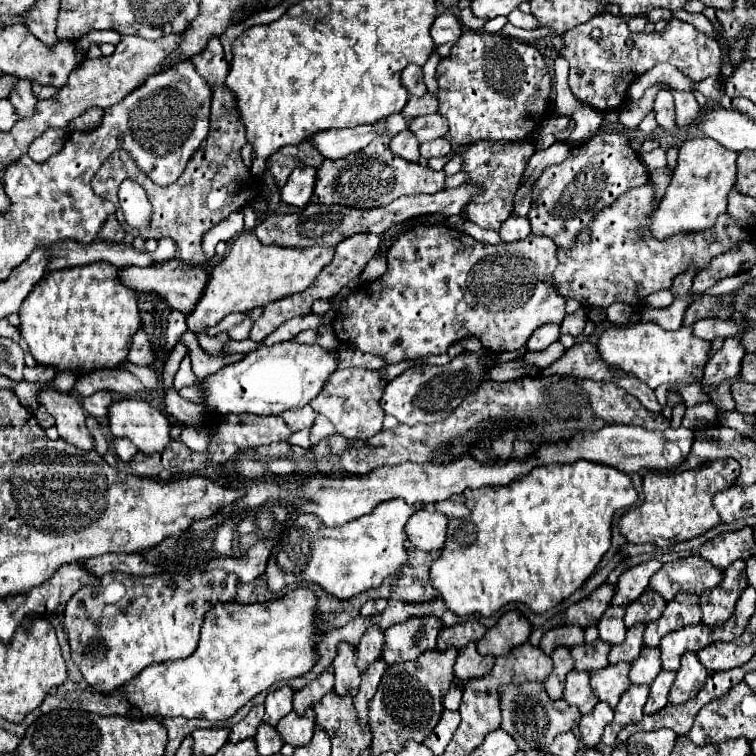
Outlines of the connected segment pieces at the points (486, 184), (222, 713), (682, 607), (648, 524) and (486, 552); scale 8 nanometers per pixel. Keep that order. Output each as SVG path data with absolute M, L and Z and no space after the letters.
M479 140L479 142L469 144L467 148L463 148L463 152L461 152L463 172L467 172L471 176L471 182L483 184L483 188L485 188L485 192L475 196L465 208L465 214L471 222L475 222L477 226L481 226L485 230L499 232L501 224L511 216L515 190L519 188L521 174L523 174L525 164L527 164L527 160L533 152L535 152L535 144L527 142L527 140L525 142Z
M309 588L289 590L285 596L265 604L217 604L211 612L205 614L199 646L189 658L165 664L151 664L137 678L123 686L123 696L133 706L137 706L143 716L161 714L171 718L207 718L211 722L225 720L233 716L241 706L245 706L245 702L265 692L273 684L307 674L319 660L319 652L313 642L313 636L317 632L317 596Z
M683 594L683 602L679 602L679 600L667 602L667 608L661 614L661 618L647 622L643 640L647 646L659 646L659 642L665 634L679 630L687 624L699 624L699 622L701 622L699 596Z
M731 458L723 460L723 476L721 476L721 460L711 462L711 466L701 466L695 470L675 474L657 474L653 470L647 470L643 474L645 500L641 506L631 508L619 518L619 530L631 544L655 544L661 548L685 542L689 538L697 538L721 522L719 514L711 504L711 498L719 490L725 490L731 484L735 484L737 474L739 464Z
M589 460L533 468L529 476L523 476L513 484L465 490L465 496L469 518L449 520L445 546L439 560L433 560L429 570L433 588L457 616L493 616L509 602L523 602L537 614L557 606L581 588L609 550L611 518L615 510L633 506L639 498L625 472Z

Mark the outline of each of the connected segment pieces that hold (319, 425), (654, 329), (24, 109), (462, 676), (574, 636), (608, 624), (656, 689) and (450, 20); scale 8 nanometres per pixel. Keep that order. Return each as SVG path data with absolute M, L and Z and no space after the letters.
M317 416L313 428L311 428L311 444L317 444L321 438L327 438L335 434L333 424L329 424L329 420L325 420L325 416Z
M637 322L631 326L609 324L599 336L595 346L597 346L599 358L605 364L637 376L649 388L657 388L661 384L673 384L673 382L689 384L693 382L693 378L701 380L711 342L695 338L691 334L691 328L685 328L685 326L681 326L675 332L669 332L655 322Z
M19 80L19 82L15 84L15 90L11 92L9 102L11 102L13 108L15 108L17 118L29 118L29 116L33 116L37 98L35 98L35 94L33 94L33 90L31 90L29 80Z
M469 642L465 648L459 650L457 662L455 662L455 676L459 680L471 680L471 678L483 678L491 672L495 658L481 656L477 652L475 642Z
M571 624L571 626L557 626L557 628L551 628L549 632L543 634L543 640L541 640L541 650L551 656L551 652L559 646L565 646L565 648L571 648L571 646L577 646L577 644L583 644L583 628L579 628L577 624Z
M609 606L605 614L601 616L597 628L599 628L599 638L609 642L609 644L621 644L625 640L625 624L623 624L623 614L625 608L621 606Z
M669 670L659 672L655 682L651 684L651 692L649 692L647 704L643 708L645 714L655 714L667 706L667 696L669 696L669 688L671 688L673 680L675 680L675 672L669 672Z
M443 12L441 16L437 16L437 20L431 26L431 38L437 46L445 44L445 42L455 44L461 34L463 34L461 22L453 12Z

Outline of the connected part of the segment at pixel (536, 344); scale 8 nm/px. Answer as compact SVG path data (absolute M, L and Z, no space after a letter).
M545 324L543 328L537 328L533 336L527 340L527 350L529 352L539 352L545 350L549 344L557 342L559 338L559 324Z

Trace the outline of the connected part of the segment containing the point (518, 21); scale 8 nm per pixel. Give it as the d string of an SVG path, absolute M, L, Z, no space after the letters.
M518 8L509 14L507 19L514 26L522 29L535 30L538 27L538 22L532 14L525 14Z

